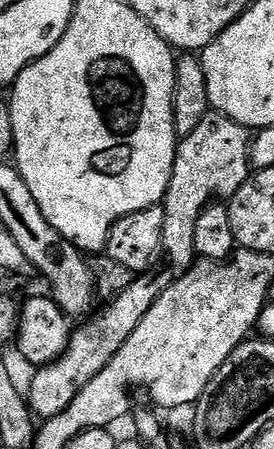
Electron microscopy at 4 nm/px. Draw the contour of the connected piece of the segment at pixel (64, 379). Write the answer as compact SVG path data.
M209 111L190 135L179 138L170 183L162 202L166 215L166 223L162 227L162 256L147 273L133 276L130 287L107 302L100 314L97 312L91 319L85 320L81 324L85 325L73 332L66 351L58 360L41 365L33 372L36 374L28 385L28 393L26 389L26 400L33 417L45 422L54 415L62 415L62 411L78 399L78 391L82 391L94 375L103 371L122 343L134 335L134 327L146 319L146 311L154 307L162 291L192 268L197 260L194 227L198 227L198 217L207 205L231 201L232 196L248 182L253 172L250 159L253 136L253 130L247 125L230 119L225 113Z

